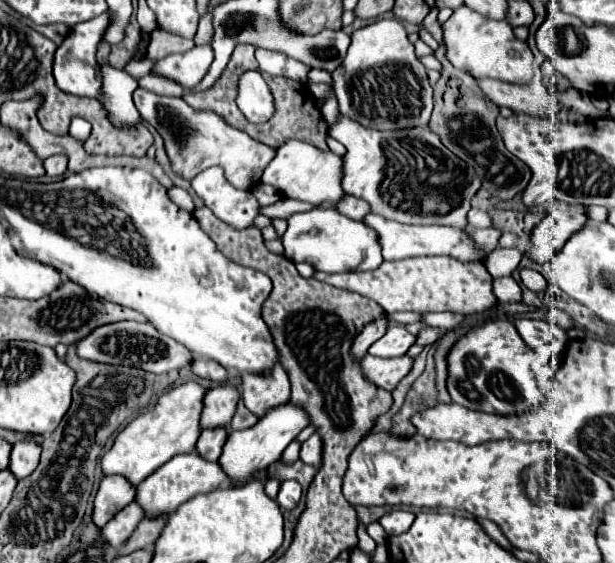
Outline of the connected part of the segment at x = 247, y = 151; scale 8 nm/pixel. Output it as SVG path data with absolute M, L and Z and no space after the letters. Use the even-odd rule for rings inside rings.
M137 88L133 92L133 102L141 114L141 118L151 124L163 138L167 156L171 160L173 172L185 180L193 180L199 172L209 166L221 166L225 170L225 178L231 186L247 190L255 184L265 166L273 160L275 150L249 138L245 132L229 126L215 112L197 112L181 98L153 94L145 88Z

